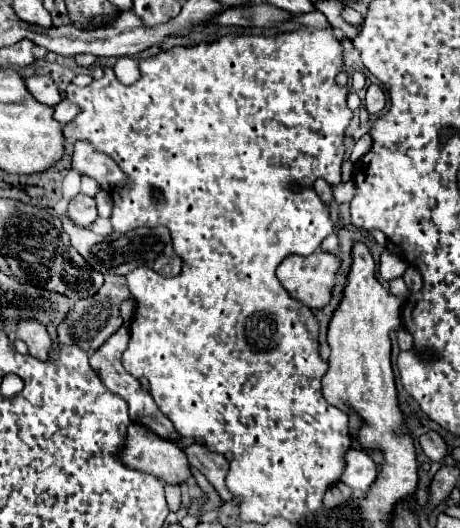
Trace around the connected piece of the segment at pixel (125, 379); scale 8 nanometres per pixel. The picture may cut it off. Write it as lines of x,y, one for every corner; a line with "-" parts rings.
122,325
122,327
90,357
90,365
92,365
92,369
98,373
98,377
102,379
102,383
104,383
108,389
110,389
112,393
120,395
120,397
128,403
128,407
130,407
130,419
132,419
134,423
140,423
140,425
152,429
158,437
162,437
162,439
166,439
166,441
178,443
178,433
174,431
172,421
170,421
166,415
162,415
162,411
156,407
152,395
150,395
146,389
142,389
140,381
138,381
136,377
132,377
132,375
122,367
122,361
120,361
120,359
122,359
124,349
128,347
128,339
130,339
130,329
128,329
128,325

